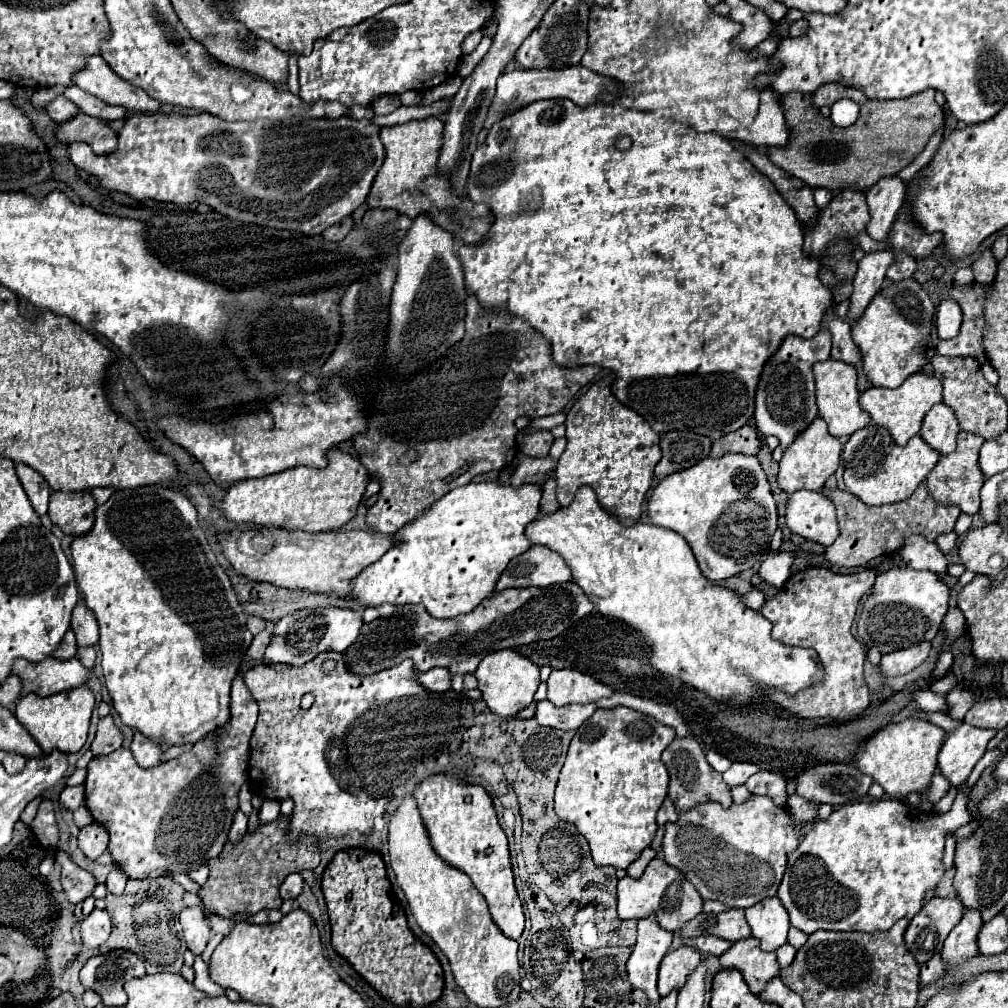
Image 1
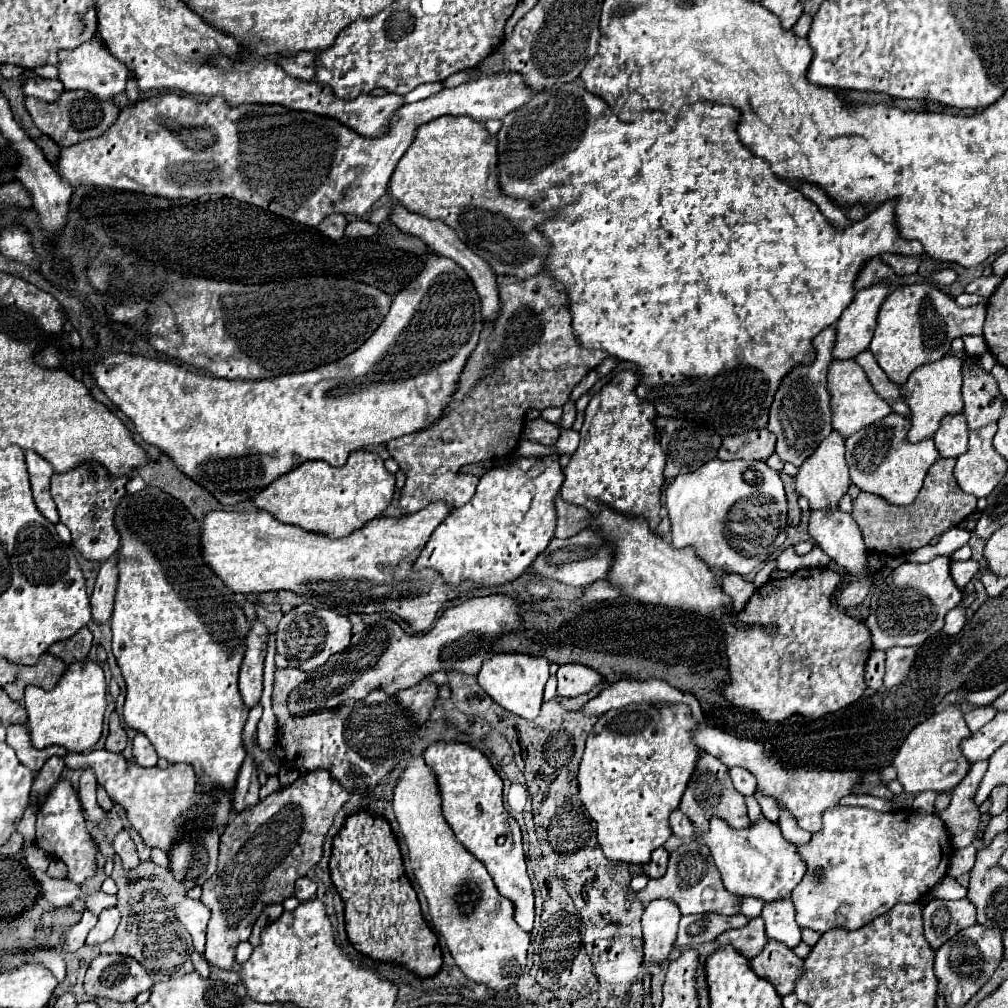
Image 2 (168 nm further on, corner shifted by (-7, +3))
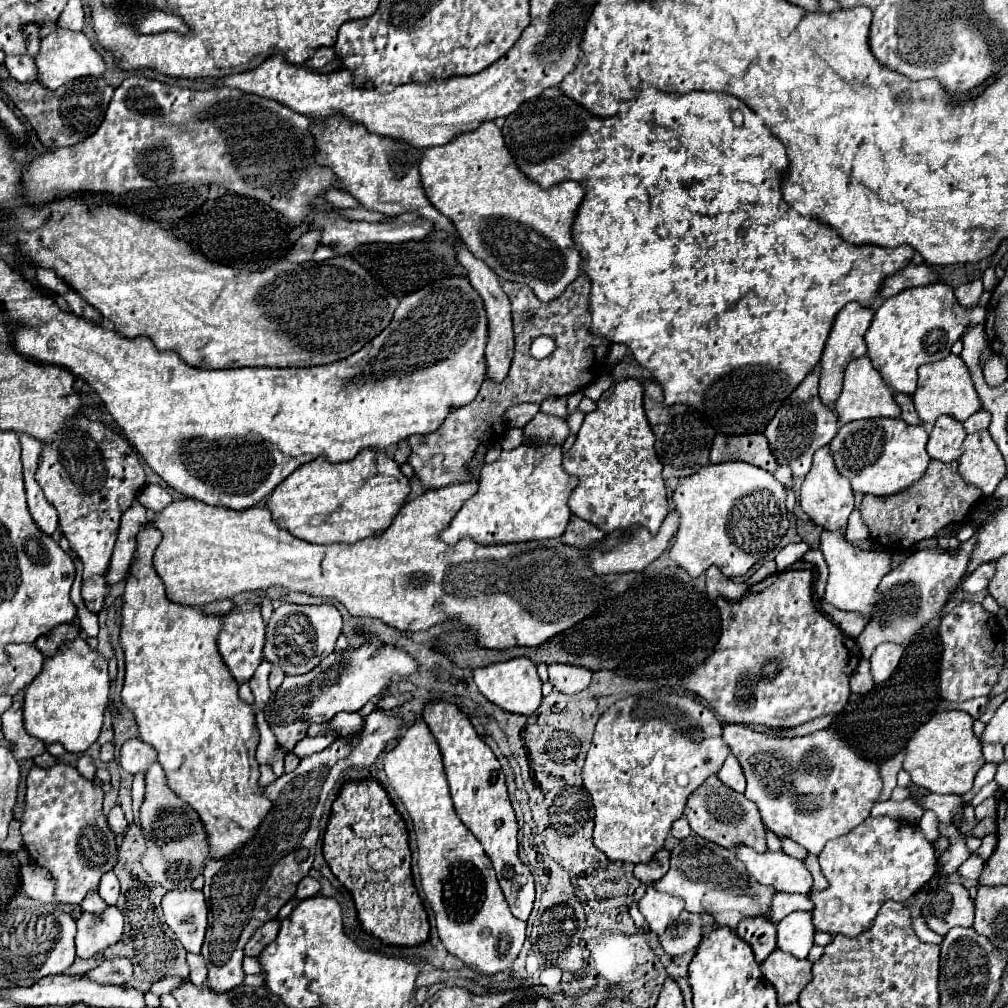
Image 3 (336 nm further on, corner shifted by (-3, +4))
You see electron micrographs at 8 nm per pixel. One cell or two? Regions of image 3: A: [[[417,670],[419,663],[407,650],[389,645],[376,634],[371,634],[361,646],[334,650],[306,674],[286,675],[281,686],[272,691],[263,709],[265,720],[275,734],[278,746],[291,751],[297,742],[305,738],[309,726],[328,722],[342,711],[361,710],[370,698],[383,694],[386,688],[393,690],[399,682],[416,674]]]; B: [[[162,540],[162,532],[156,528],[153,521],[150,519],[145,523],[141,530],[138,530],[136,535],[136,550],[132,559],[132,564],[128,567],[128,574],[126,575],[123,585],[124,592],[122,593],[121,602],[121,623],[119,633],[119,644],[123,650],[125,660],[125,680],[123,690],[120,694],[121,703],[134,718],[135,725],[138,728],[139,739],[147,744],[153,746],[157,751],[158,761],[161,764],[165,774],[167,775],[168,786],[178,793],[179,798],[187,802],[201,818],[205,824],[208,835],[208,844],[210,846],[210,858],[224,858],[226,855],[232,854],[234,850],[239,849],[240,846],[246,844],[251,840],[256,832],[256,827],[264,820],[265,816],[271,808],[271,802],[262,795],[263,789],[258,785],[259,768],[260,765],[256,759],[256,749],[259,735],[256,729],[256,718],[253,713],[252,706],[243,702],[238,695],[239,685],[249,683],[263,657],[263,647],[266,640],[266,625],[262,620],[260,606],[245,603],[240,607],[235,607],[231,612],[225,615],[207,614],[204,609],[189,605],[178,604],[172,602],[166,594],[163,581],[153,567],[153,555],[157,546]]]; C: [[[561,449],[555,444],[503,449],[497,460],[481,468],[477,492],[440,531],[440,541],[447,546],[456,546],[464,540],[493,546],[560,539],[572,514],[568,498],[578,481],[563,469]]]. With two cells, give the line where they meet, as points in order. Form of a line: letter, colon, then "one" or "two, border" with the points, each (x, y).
A: one
B: two, border (223, 615), (216, 645), (222, 660), (238, 685)
C: one

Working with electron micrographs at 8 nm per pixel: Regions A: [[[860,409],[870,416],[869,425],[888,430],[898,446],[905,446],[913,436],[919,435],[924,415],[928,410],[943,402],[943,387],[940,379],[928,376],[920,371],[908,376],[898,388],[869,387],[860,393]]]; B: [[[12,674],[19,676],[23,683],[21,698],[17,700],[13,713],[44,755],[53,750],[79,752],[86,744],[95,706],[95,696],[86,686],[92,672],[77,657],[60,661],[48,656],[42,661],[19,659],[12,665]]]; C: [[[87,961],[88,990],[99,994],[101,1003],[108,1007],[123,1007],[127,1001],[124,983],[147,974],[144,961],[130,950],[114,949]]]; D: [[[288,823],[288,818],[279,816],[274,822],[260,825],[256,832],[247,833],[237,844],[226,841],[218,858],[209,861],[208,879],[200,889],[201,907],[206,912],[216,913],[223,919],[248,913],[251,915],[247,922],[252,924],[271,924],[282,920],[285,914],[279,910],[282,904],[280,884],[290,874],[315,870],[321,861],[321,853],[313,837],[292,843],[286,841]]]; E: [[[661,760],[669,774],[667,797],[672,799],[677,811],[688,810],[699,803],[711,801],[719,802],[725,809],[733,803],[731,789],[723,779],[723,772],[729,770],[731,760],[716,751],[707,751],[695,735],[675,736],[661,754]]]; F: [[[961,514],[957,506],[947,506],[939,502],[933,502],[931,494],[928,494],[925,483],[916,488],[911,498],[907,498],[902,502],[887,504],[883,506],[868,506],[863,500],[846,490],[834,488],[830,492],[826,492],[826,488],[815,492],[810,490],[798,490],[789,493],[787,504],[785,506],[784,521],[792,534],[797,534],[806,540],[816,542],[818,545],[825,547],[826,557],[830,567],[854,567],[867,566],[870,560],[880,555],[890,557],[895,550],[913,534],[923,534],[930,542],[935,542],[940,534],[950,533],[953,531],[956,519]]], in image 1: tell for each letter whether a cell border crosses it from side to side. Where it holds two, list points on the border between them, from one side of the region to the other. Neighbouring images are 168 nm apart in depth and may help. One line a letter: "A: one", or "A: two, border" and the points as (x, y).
A: one
B: two, border (85, 685), (82, 684), (78, 687), (46, 696), (40, 696), (34, 692), (21, 696)
C: one
D: two, border (278, 909), (264, 908), (251, 915)
E: two, border (706, 750), (704, 752), (705, 759), (714, 769), (722, 774)
F: two, border (820, 492), (835, 508), (839, 531), (832, 543), (826, 548)

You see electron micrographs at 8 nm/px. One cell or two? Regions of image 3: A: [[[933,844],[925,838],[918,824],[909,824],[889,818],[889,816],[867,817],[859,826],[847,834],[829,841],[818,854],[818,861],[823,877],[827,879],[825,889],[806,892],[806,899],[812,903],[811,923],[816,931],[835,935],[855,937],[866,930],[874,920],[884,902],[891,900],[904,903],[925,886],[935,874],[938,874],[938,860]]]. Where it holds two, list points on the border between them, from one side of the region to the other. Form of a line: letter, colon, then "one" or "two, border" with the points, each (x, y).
A: one

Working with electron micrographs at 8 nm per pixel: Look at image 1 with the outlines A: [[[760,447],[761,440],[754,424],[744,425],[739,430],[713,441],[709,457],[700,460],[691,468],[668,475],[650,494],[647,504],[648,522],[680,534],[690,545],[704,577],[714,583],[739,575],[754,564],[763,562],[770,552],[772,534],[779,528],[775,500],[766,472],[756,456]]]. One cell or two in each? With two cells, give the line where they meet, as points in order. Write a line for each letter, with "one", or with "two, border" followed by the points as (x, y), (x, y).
A: two, border (755, 455), (729, 452), (719, 457), (709, 457)

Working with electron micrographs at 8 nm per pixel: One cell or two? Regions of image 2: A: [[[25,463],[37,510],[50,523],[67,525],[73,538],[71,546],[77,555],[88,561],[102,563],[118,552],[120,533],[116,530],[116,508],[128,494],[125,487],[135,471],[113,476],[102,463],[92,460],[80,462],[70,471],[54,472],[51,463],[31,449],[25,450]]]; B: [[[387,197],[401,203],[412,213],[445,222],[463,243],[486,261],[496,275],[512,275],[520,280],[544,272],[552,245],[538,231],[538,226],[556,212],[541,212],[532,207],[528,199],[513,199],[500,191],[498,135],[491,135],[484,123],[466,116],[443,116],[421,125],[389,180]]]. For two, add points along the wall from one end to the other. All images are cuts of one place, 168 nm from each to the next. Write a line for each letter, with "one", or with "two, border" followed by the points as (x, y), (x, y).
A: two, border (53, 471), (50, 475), (49, 492), (55, 503), (60, 521)
B: one

